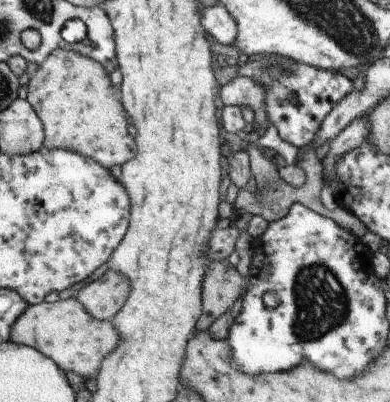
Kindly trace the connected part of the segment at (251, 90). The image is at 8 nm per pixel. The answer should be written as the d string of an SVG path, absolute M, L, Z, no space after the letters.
M238 76L220 87L219 95L224 105L250 107L255 113L255 124L252 124L246 136L253 136L255 127L263 126L267 119L267 87L258 80Z

